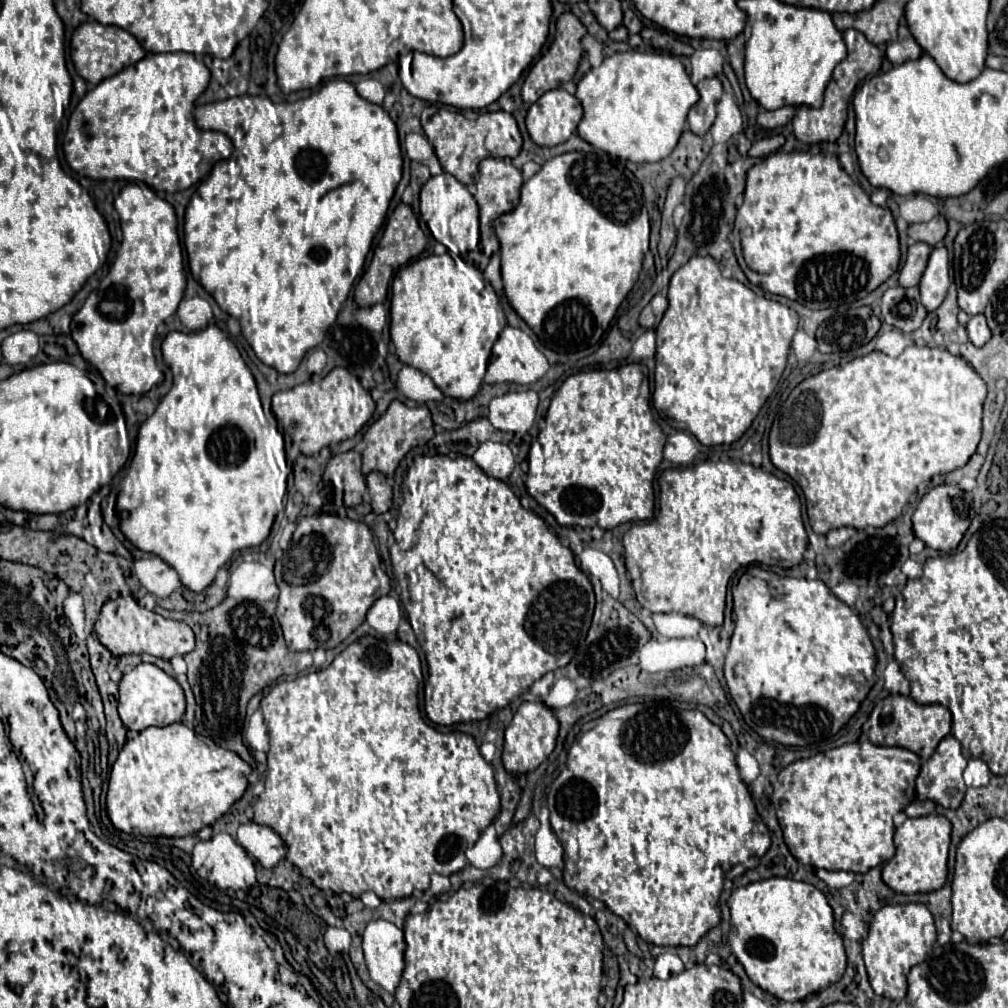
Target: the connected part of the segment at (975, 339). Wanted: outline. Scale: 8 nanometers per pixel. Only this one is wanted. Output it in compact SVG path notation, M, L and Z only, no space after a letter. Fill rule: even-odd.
M974 315L970 317L968 325L966 325L968 337L976 347L982 347L986 341L990 341L990 329L986 325L986 317L984 315Z

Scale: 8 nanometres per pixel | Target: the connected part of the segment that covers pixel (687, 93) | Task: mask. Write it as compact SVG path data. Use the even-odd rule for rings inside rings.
M640 51L614 53L612 57L606 57L600 67L590 69L582 77L576 89L576 97L584 107L584 119L578 125L578 135L590 145L606 151L614 163L618 161L622 164L628 161L654 163L666 159L684 131L688 111L700 99L696 87L692 85L678 57L662 53L640 53Z

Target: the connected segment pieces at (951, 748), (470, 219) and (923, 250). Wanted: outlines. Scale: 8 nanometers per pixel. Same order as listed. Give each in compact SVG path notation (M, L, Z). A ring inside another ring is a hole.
M946 735L926 763L928 799L942 807L958 809L966 795L966 785L962 779L966 763L968 761L962 755L962 745L952 735ZM950 787L954 789L954 795L948 795Z
M442 173L442 175L430 177L424 183L424 187L420 191L418 222L424 234L434 237L438 243L442 243L456 261L466 261L468 253L472 249L477 249L480 245L480 228L478 236L478 205L474 201L474 197L470 195L470 191L466 189L466 185L462 185L450 173Z
M914 243L908 247L908 253L906 253L906 261L904 261L904 267L900 269L900 279L898 279L898 285L908 289L908 287L916 287L924 269L926 269L926 261L928 261L928 255L930 255L930 245L926 243Z

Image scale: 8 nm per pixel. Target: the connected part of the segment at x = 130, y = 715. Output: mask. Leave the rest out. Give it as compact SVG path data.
M138 663L130 673L126 673L118 685L120 689L120 703L118 713L126 729L130 731L142 731L146 727L164 727L170 723L176 723L184 715L184 691L178 685L174 677L164 673L160 667L152 663Z

